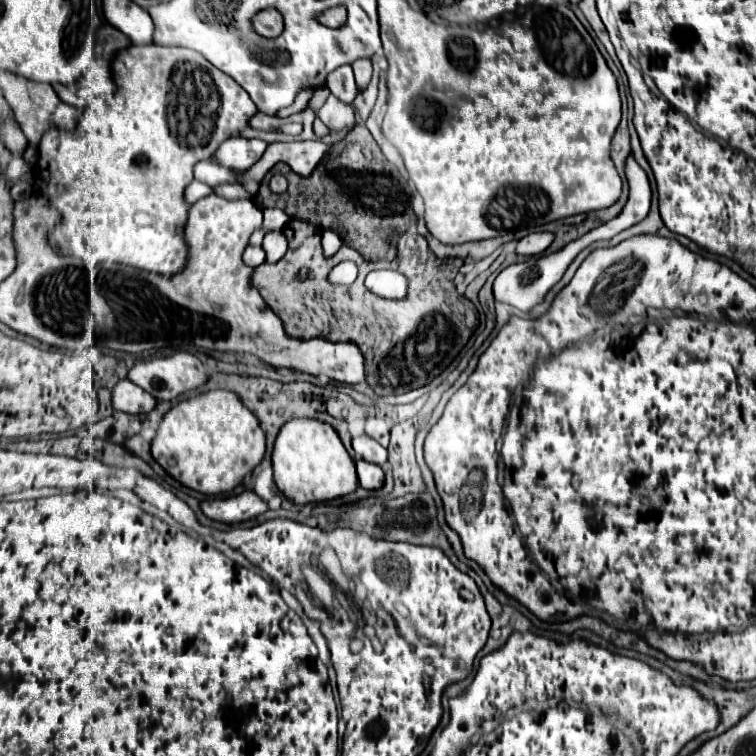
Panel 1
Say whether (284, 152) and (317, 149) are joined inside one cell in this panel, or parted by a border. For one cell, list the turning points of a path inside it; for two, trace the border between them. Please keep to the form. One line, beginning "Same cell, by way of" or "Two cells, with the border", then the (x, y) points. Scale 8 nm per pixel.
Same cell, by way of (308, 147)

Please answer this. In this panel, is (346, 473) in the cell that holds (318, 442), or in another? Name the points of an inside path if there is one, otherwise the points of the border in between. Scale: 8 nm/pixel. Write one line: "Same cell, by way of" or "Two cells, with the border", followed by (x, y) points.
Same cell, by way of (337, 455)

